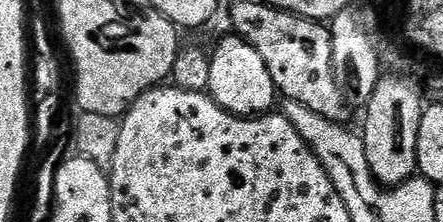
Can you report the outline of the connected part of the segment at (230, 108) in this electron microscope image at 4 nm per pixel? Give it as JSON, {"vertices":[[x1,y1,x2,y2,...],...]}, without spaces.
{"vertices":[[228,35,218,43,214,49,211,49,209,62,211,63,211,83,208,87,208,94,219,107,226,109,228,113,234,113,236,117,259,117,274,108,273,105,279,101,279,94,275,83,271,79,271,71,267,71,267,63,263,63,263,55,251,47,242,37]]}

